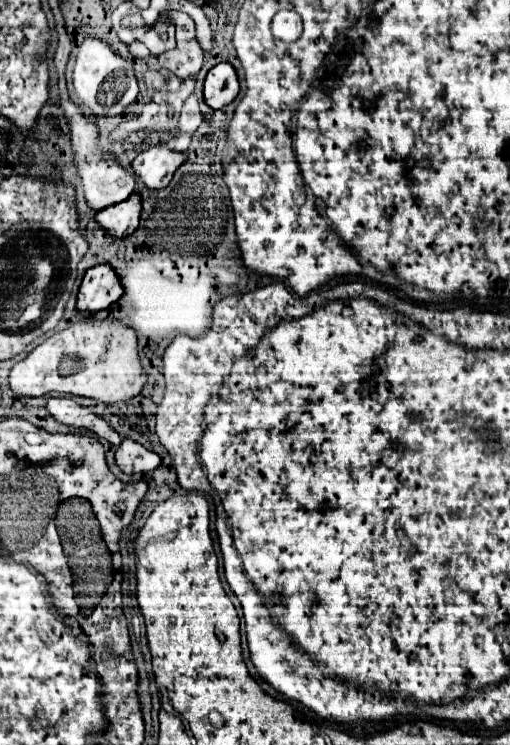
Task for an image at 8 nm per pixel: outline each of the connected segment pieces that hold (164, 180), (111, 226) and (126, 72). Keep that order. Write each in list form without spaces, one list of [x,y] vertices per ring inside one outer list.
[[[158,144],[138,154],[132,162],[132,170],[148,188],[158,190],[170,184],[178,166],[182,166],[186,160],[186,152],[176,152],[168,144]]]
[[[134,192],[126,202],[100,210],[96,214],[96,220],[104,230],[114,234],[116,238],[126,238],[138,228],[140,212],[142,212],[142,200],[140,194]]]
[[[86,36],[74,64],[74,90],[80,102],[96,116],[116,116],[126,110],[138,96],[138,80],[134,68],[122,56],[118,56],[110,44],[100,38]]]

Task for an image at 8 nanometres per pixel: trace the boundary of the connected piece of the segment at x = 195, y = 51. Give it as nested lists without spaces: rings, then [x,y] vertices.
[[[168,11],[159,19],[167,21],[167,18],[176,28],[176,50],[160,54],[158,62],[164,70],[168,70],[174,76],[184,80],[184,78],[200,72],[204,56],[196,42],[194,21],[186,13],[180,11]]]

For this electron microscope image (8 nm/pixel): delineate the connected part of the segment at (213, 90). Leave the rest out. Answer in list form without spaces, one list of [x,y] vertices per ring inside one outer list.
[[[220,62],[208,72],[204,80],[204,100],[210,108],[220,110],[228,106],[238,96],[238,92],[240,92],[240,84],[232,64]]]

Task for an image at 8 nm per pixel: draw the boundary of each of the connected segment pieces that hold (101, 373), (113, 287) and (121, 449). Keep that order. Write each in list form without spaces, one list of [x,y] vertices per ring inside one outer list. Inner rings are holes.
[[[88,316],[82,322],[76,322],[38,344],[24,360],[16,362],[10,372],[10,388],[20,396],[44,396],[50,392],[62,392],[94,398],[104,404],[124,402],[138,396],[146,386],[146,380],[146,372],[138,358],[138,342],[134,330],[118,320],[96,320],[94,316]],[[68,354],[82,360],[82,368],[72,376],[60,376],[58,366]]]
[[[110,264],[94,266],[86,272],[82,280],[76,308],[80,312],[106,310],[110,304],[114,304],[122,296],[122,292],[124,288],[120,284],[120,278]]]
[[[124,438],[122,444],[116,450],[116,464],[124,474],[134,474],[134,472],[150,472],[160,466],[160,456],[146,450],[144,446],[138,446],[138,442]]]

